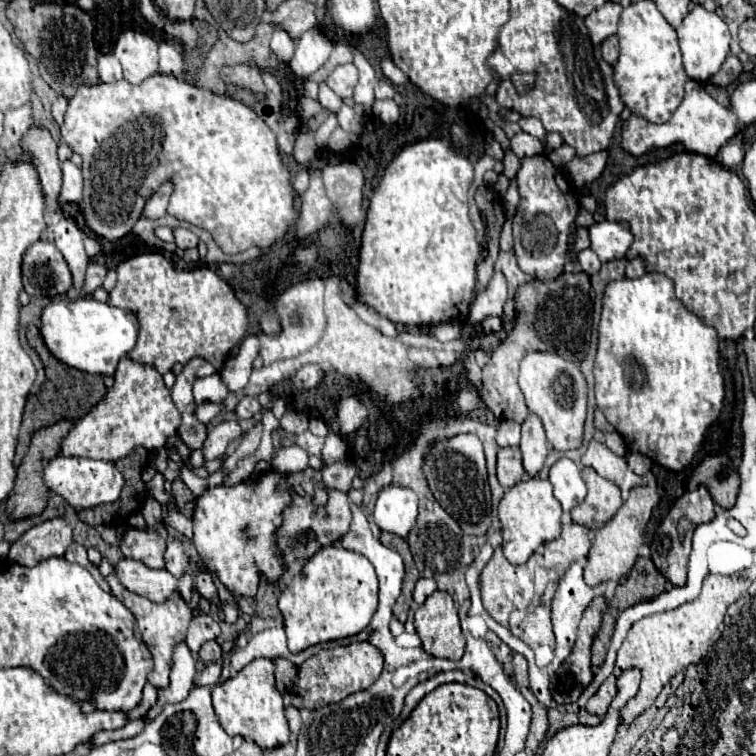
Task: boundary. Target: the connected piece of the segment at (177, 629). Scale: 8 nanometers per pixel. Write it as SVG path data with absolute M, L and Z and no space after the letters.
M110 573L106 577L106 583L110 585L112 595L116 595L116 599L120 599L132 611L132 615L136 617L136 625L140 629L142 641L146 643L146 647L150 649L150 653L154 657L154 669L148 673L148 681L154 687L166 687L168 685L168 675L170 675L170 669L172 669L172 651L174 651L174 647L178 643L182 643L186 639L186 627L188 627L188 623L192 619L190 607L186 605L186 601L180 597L178 591L172 593L168 601L154 603L154 601L150 601L146 597L140 597L140 595L128 591L126 587L122 587L114 573Z

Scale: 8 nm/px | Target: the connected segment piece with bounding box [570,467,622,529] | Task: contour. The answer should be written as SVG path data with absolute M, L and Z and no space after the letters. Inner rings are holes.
M592 467L582 469L582 479L588 487L588 495L582 503L578 503L570 511L570 515L572 521L576 521L578 525L586 525L588 529L598 529L606 521L610 521L620 509L622 505L620 489L612 481L600 477Z

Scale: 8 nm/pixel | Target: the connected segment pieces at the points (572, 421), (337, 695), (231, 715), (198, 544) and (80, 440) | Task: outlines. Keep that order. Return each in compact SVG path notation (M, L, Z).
M528 351L520 363L518 383L528 409L542 419L552 449L568 451L580 447L586 419L586 379L578 363L554 351Z
M352 643L348 647L322 649L298 667L298 679L292 687L292 705L298 709L320 709L330 703L338 703L348 695L370 687L382 673L384 657L372 643Z
M254 659L236 677L230 677L212 687L212 705L228 735L252 739L262 749L278 747L288 739L288 721L284 715L282 695L274 681L274 663L270 659Z
M266 471L258 477L258 483L254 487L246 485L246 483L238 483L236 487L218 485L218 487L208 489L200 497L194 497L194 513L192 513L194 547L200 553L206 567L218 575L218 579L226 585L226 589L230 589L234 593L254 597L256 589L258 589L260 573L264 573L268 577L268 581L276 581L286 571L282 565L282 557L276 555L276 551L274 551L274 531L282 523L280 513L284 511L284 507L290 505L290 487L282 477L284 475L278 471Z
M122 357L114 373L114 385L66 435L62 441L62 455L114 463L128 457L140 445L150 451L164 447L166 441L176 435L178 425L180 413L156 367Z

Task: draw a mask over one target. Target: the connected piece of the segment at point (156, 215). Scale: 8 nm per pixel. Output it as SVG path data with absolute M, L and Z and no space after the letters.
M164 183L148 201L146 207L142 211L142 217L146 219L160 219L166 215L166 207L168 207L168 199L172 193L172 183Z

